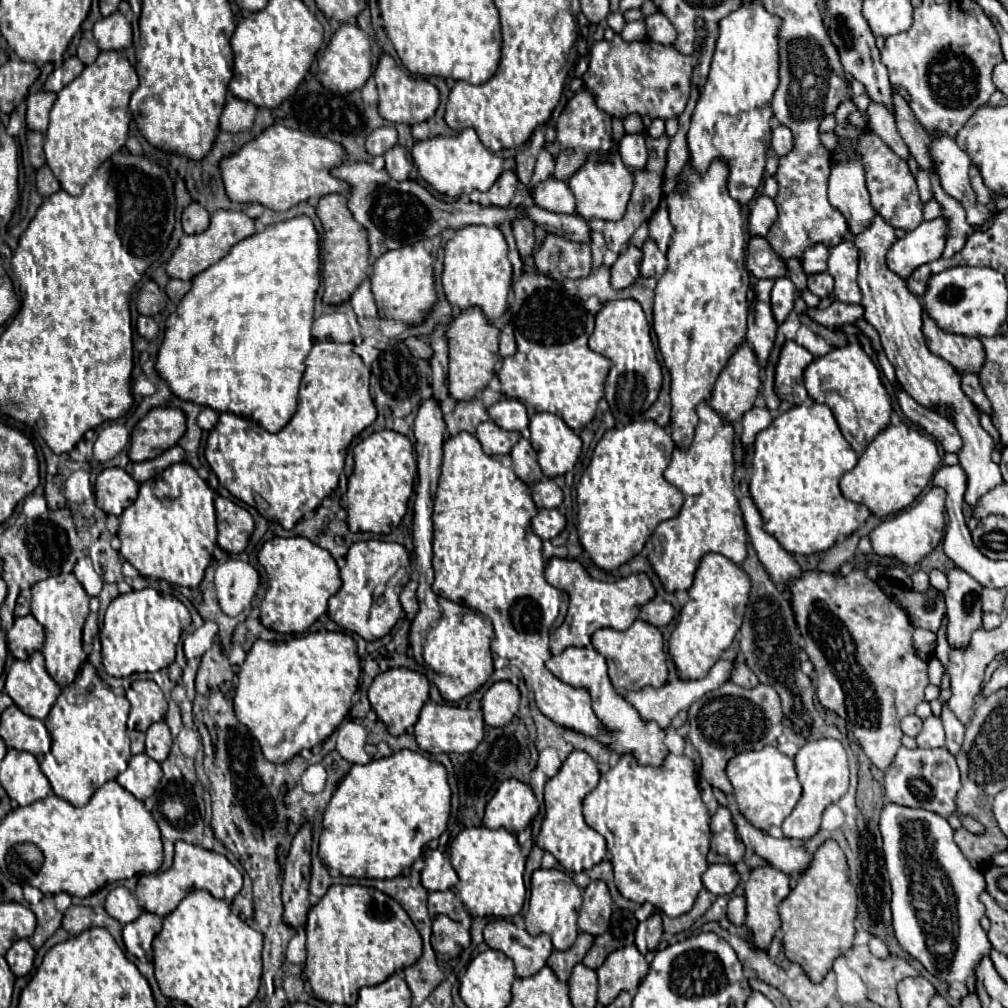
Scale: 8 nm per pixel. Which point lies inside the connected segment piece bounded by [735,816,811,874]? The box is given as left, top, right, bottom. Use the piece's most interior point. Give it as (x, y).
(789, 857)

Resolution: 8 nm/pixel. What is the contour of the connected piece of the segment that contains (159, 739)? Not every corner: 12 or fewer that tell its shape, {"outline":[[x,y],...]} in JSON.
{"outline":[[161,720],[149,726],[145,754],[157,762],[169,756],[173,738]]}

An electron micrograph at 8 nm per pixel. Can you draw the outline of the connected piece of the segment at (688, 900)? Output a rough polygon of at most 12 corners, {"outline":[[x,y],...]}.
{"outline":[[619,756],[585,796],[625,898],[677,918],[711,830],[695,764]]}

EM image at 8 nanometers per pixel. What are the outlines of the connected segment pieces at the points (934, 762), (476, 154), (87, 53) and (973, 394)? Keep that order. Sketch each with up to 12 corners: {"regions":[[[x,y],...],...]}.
{"regions":[[[899,748],[885,772],[889,802],[925,808],[983,834],[957,812],[961,788],[945,750]],[[473,128],[411,146],[421,178],[447,198],[489,190],[503,158]],[[83,32],[77,58],[93,64],[99,56],[93,34]],[[961,374],[961,388],[979,410],[991,414],[977,374]]]}

